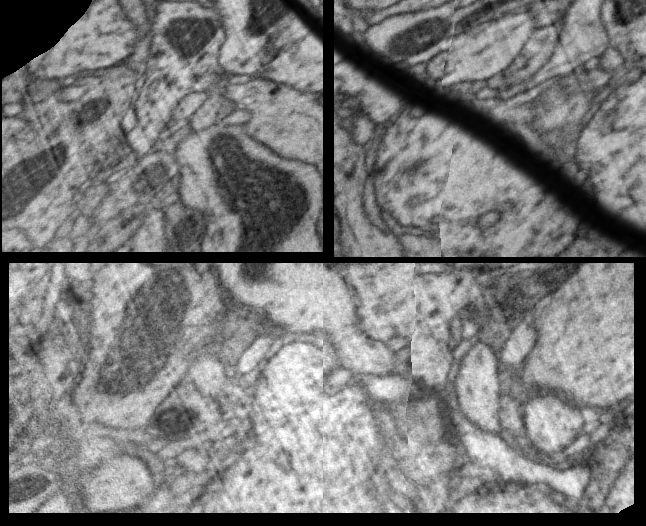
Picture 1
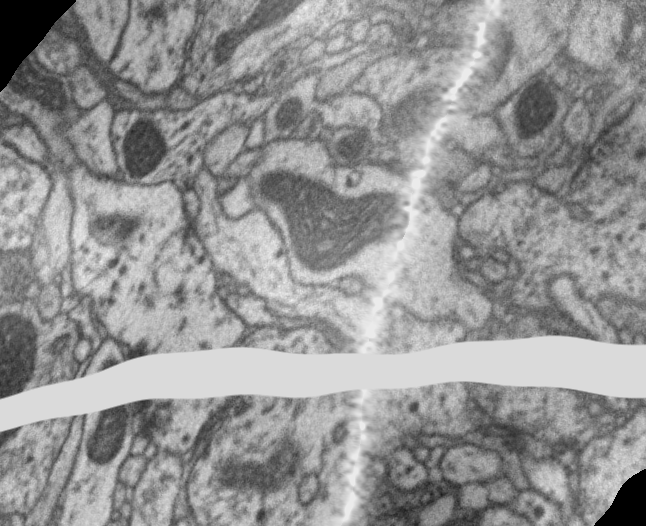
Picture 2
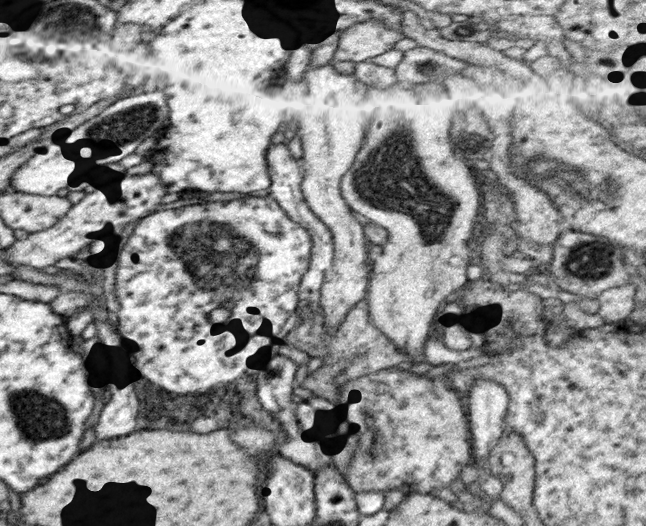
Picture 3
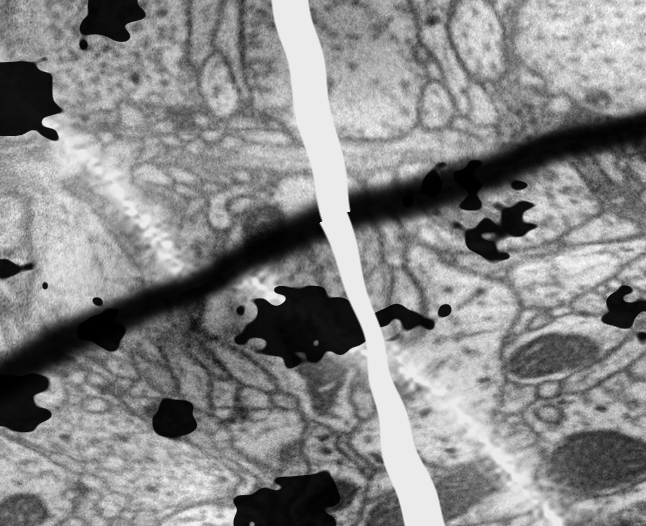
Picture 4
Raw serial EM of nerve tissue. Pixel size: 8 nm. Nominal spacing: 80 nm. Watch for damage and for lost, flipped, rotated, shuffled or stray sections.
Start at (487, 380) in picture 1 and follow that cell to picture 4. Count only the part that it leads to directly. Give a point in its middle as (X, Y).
(436, 107)

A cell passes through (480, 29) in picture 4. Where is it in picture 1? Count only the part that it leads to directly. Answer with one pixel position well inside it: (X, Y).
(550, 425)

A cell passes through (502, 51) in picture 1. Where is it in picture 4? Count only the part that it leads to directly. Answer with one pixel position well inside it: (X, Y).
(566, 342)

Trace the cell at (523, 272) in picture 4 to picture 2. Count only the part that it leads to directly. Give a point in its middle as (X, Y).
(155, 495)

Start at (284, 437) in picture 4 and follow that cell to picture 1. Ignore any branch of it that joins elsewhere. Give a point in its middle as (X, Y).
(181, 118)

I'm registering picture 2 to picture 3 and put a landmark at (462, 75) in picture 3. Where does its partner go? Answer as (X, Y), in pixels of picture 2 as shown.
(315, 94)

